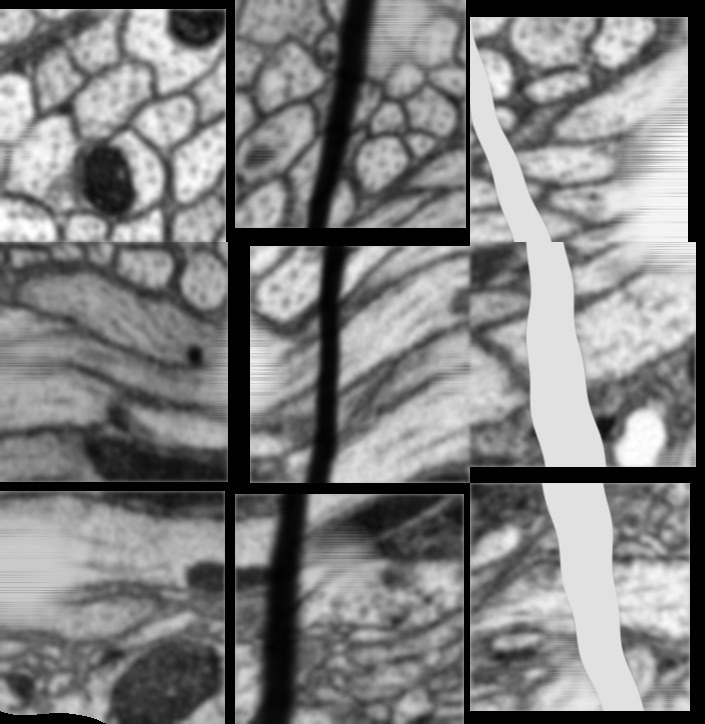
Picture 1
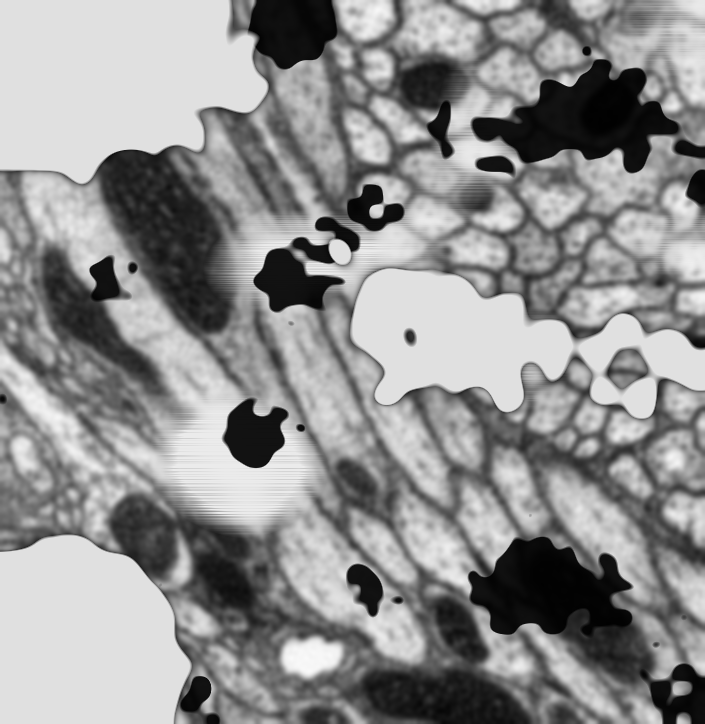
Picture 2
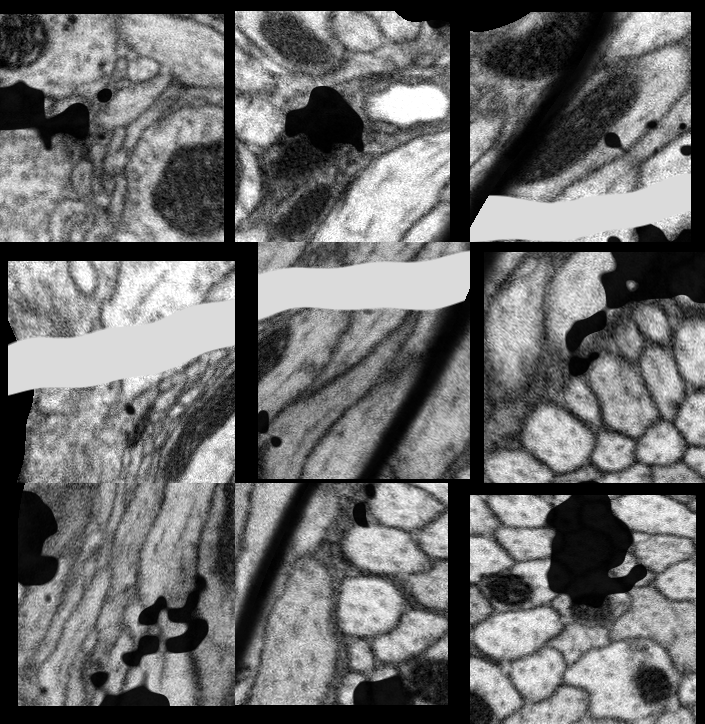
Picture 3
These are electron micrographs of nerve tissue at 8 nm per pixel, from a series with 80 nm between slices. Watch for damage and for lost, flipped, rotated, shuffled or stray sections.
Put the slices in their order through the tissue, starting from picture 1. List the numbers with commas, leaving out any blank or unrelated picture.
1, 2, 3

